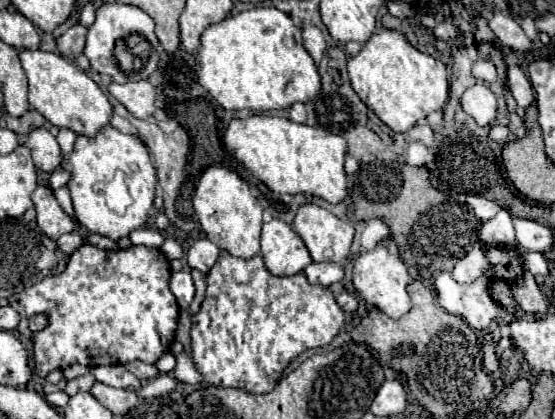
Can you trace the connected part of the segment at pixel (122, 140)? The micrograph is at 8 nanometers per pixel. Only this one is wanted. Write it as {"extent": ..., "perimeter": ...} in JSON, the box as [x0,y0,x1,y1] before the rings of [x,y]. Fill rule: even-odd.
{"extent":[61,125,157,241],"perimeter":[[[111,125],[99,129],[95,137],[79,135],[73,153],[63,155],[61,167],[71,173],[67,187],[79,225],[113,241],[127,237],[133,229],[145,225],[155,199],[157,171],[151,163],[149,151],[139,141],[139,137],[121,133]],[[97,181],[107,181],[109,187],[101,187],[95,193],[93,185]]]}

